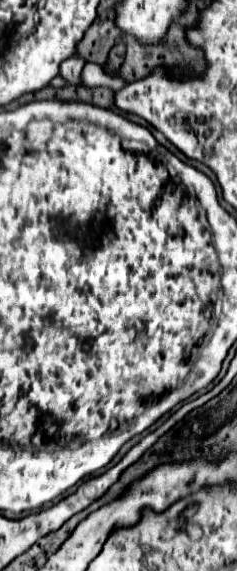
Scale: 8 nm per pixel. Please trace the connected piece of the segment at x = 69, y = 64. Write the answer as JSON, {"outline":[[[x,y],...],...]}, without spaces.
{"outline":[[[73,56],[61,64],[61,76],[67,80],[67,84],[81,84],[81,68],[79,66],[79,56]]]}

